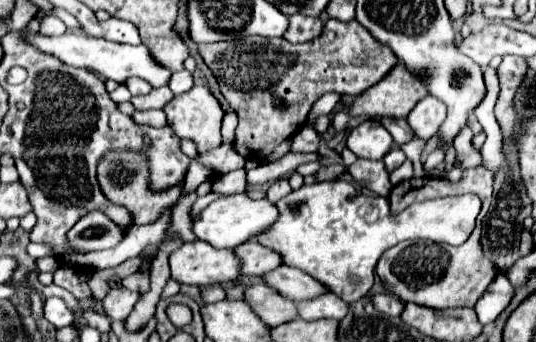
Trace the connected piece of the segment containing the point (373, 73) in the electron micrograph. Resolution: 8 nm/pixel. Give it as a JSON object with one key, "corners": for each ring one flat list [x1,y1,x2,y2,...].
{"corners":[[334,18,324,24,318,38,304,44,290,44,286,38,246,36,232,42,198,44,198,50,218,76,224,98,240,118,234,144,236,152,248,160,266,158,280,142,294,136,322,94,340,92,358,96,398,64,396,54,380,44,362,24]]}

